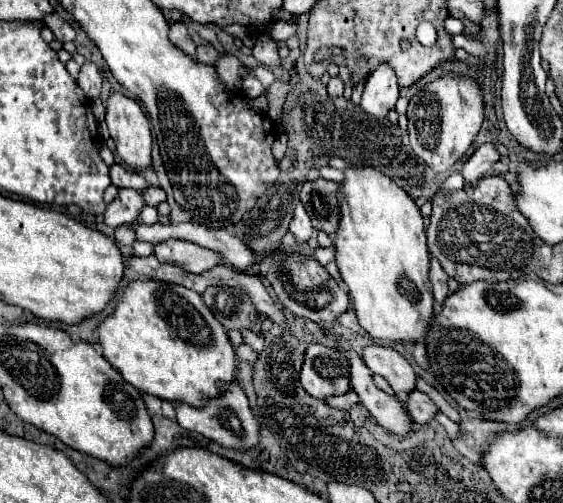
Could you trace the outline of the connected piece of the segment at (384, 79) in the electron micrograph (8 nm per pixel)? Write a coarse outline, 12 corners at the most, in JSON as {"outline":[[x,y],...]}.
{"outline":[[381,64],[365,82],[361,108],[387,118],[399,98],[397,77]]}

